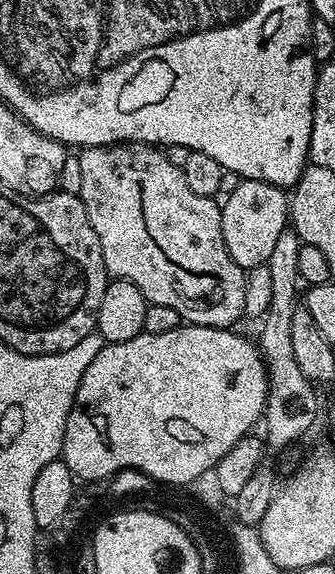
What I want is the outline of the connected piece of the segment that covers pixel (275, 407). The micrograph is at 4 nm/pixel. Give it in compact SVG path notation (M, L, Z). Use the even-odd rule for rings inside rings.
M288 228L281 232L281 237L277 240L277 245L274 246L273 252L269 255L267 267L269 268L269 276L273 276L273 300L271 306L267 309L267 313L262 317L261 323L263 327L259 330L259 338L257 337L257 345L259 353L263 356L263 364L267 367L267 406L263 410L261 419L262 437L269 440L269 446L275 450L283 450L290 442L295 442L311 425L315 422L315 417L319 414L319 398L315 395L313 384L309 381L301 369L297 366L297 359L293 356L293 347L290 337L292 335L292 317L294 308L297 305L295 296L301 287L301 279L299 269L297 268L297 252L301 243L295 231Z

